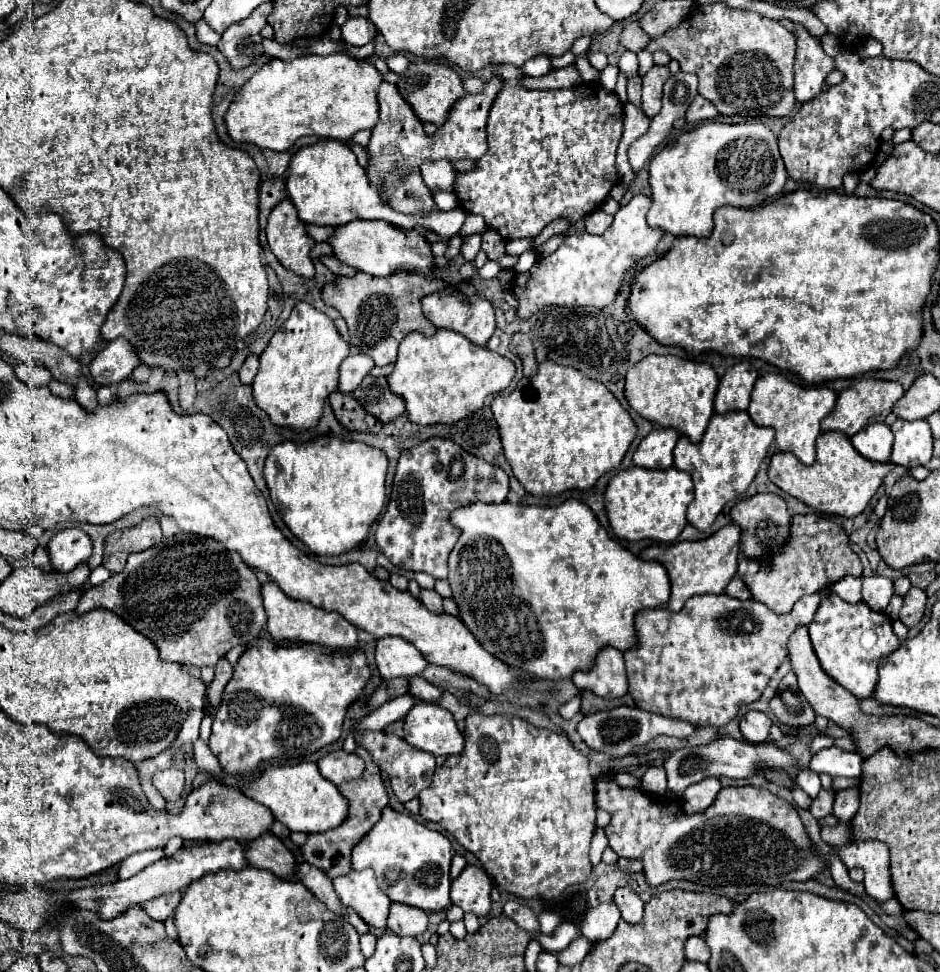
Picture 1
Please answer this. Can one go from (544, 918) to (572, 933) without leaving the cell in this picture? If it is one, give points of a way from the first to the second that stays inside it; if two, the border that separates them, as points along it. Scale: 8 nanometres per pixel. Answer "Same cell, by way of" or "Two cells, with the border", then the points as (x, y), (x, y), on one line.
Two cells, with the border (538, 933), (552, 934), (554, 932), (554, 929), (561, 923), (561, 920)

